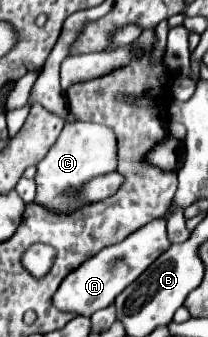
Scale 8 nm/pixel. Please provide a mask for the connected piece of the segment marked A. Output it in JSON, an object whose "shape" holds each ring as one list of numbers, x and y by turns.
{"shape":[[163,218,153,220,129,234,123,242,103,248,97,256,83,262,81,268,73,270,59,286,53,296,53,304,63,312,77,312,81,316,91,316,97,310,109,306,117,294,121,294,133,280,141,276,167,248,171,246,167,238,167,222]]}

